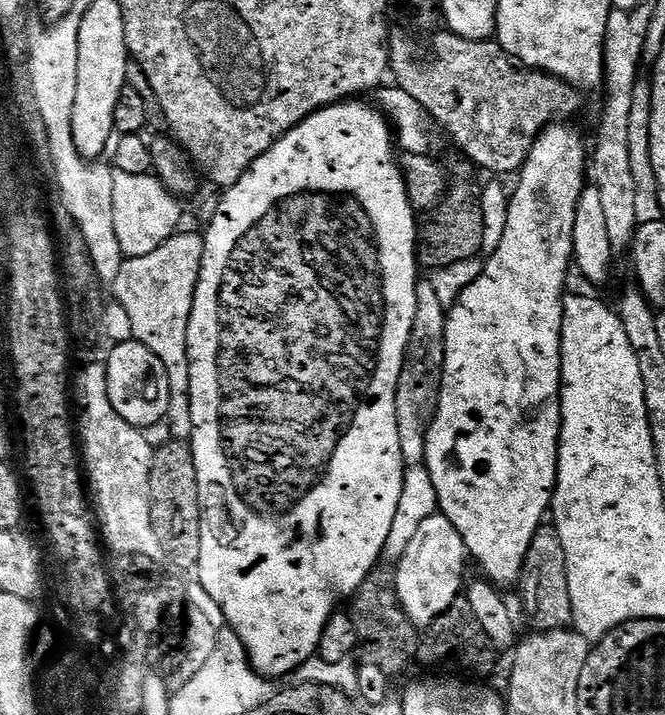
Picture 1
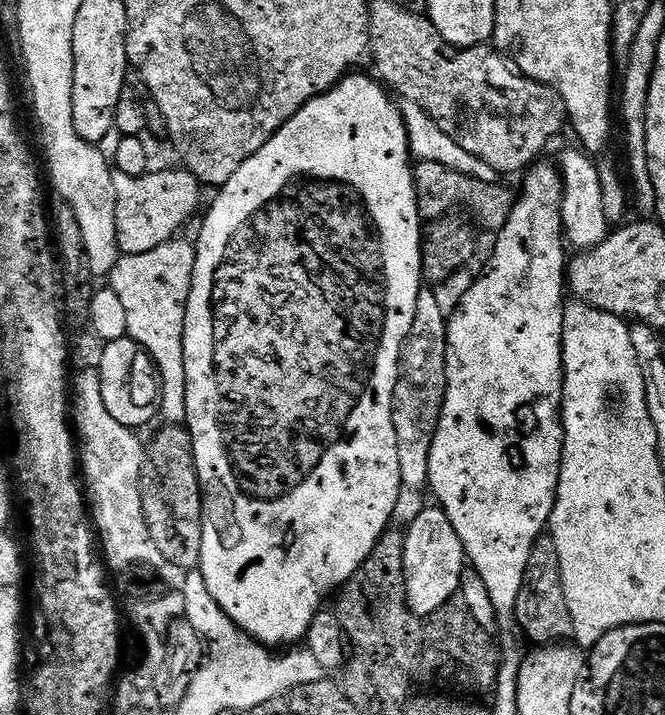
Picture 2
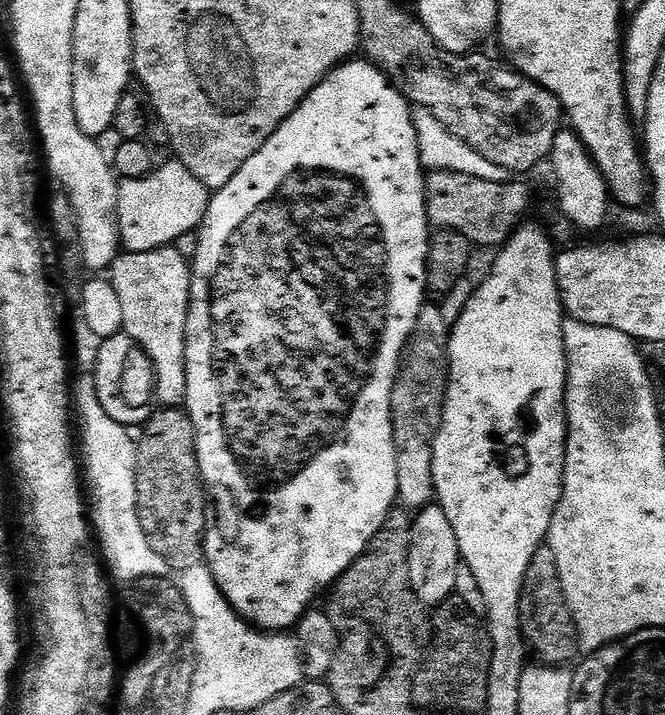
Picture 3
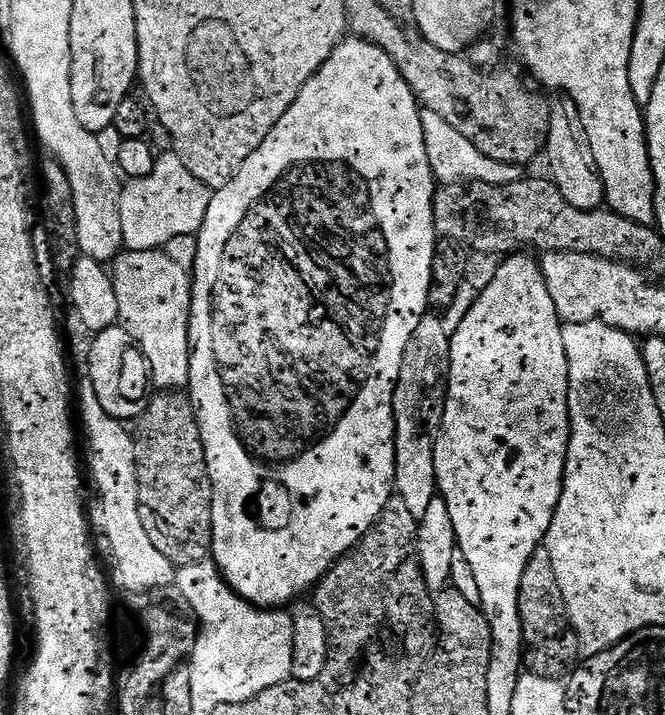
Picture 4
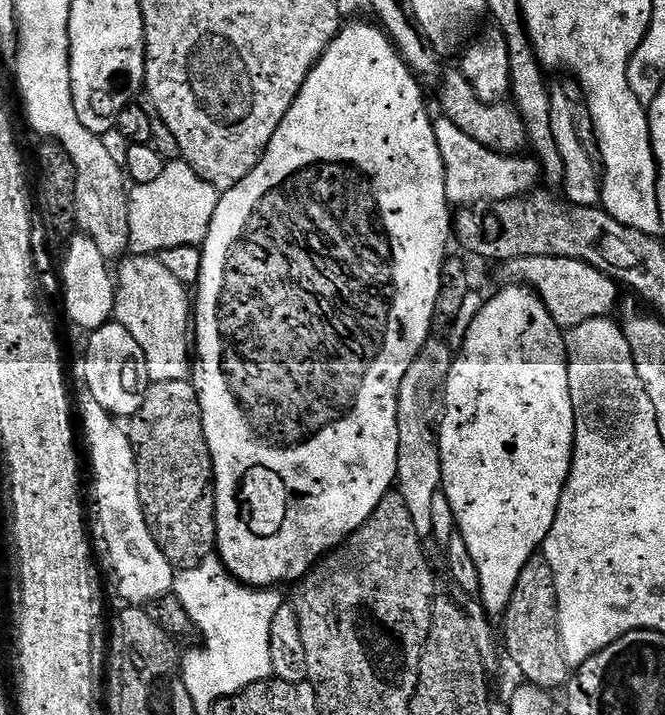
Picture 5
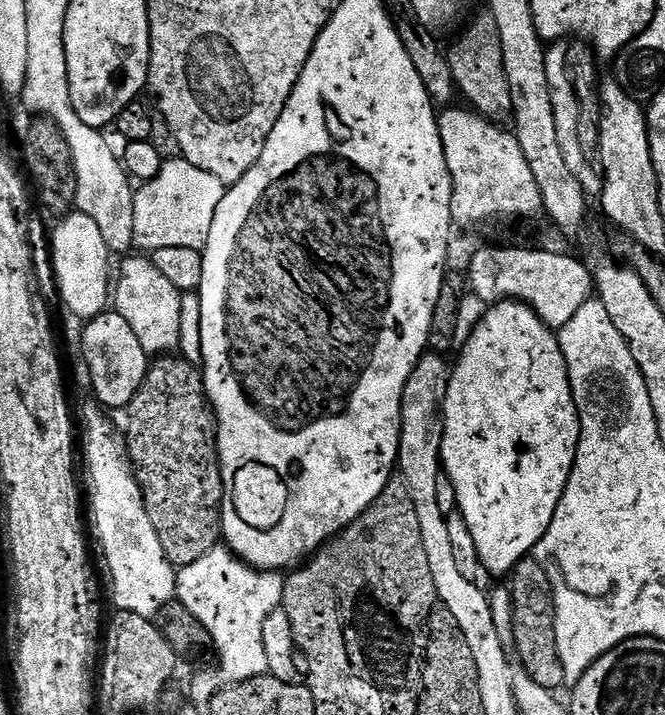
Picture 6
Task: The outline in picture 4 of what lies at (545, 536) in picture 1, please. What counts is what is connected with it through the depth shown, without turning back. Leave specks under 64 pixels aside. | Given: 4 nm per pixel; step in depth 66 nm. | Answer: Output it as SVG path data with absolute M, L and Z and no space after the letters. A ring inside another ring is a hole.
M542 546L536 548L530 562L526 562L522 586L518 590L518 610L524 635L523 667L531 675L560 680L569 671L568 652L560 637L564 628L566 632L566 613L562 586L558 586L558 574L554 574L554 562L550 562L550 554Z

